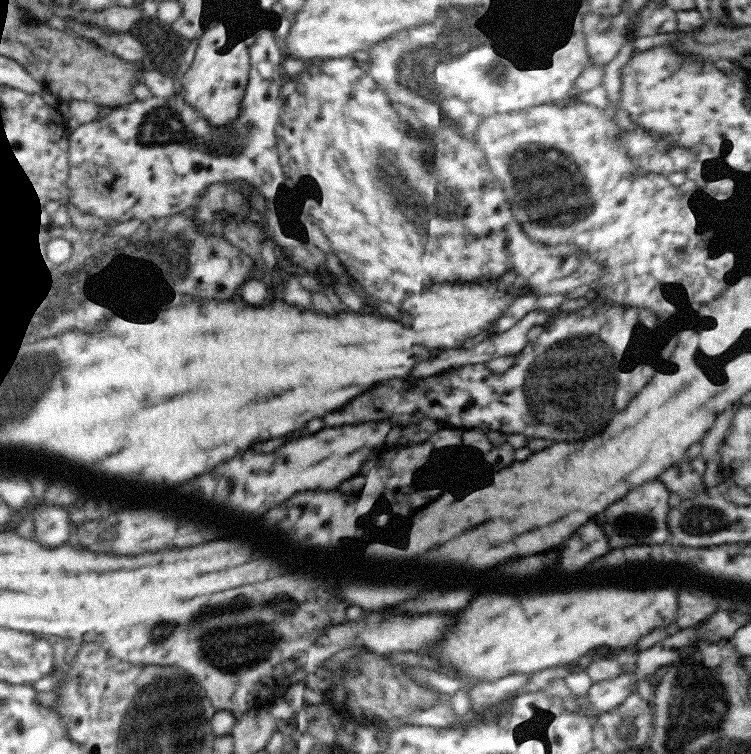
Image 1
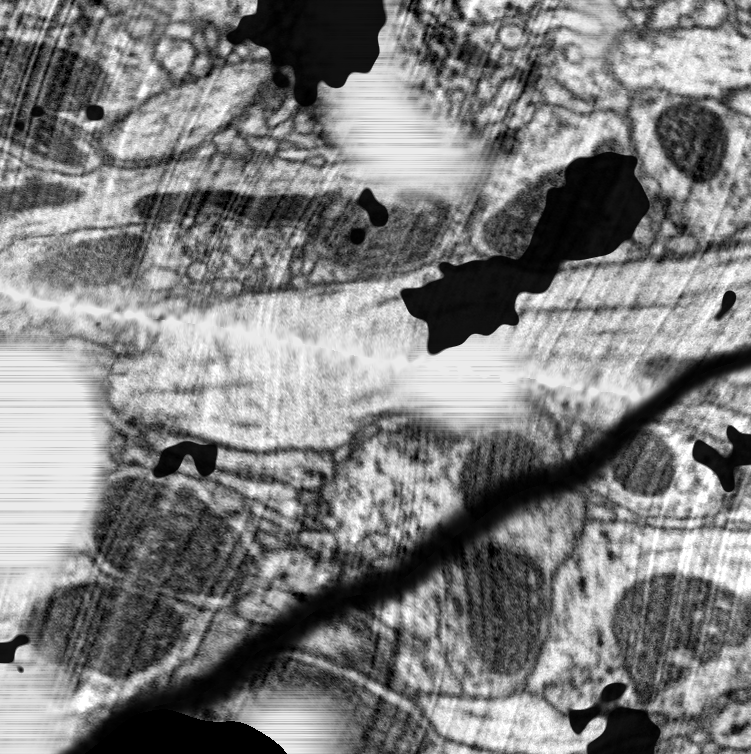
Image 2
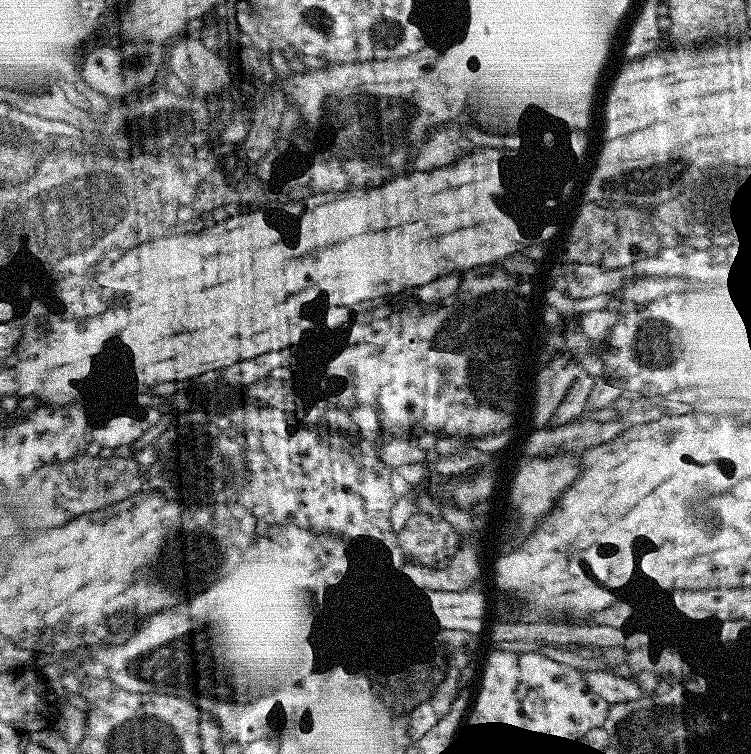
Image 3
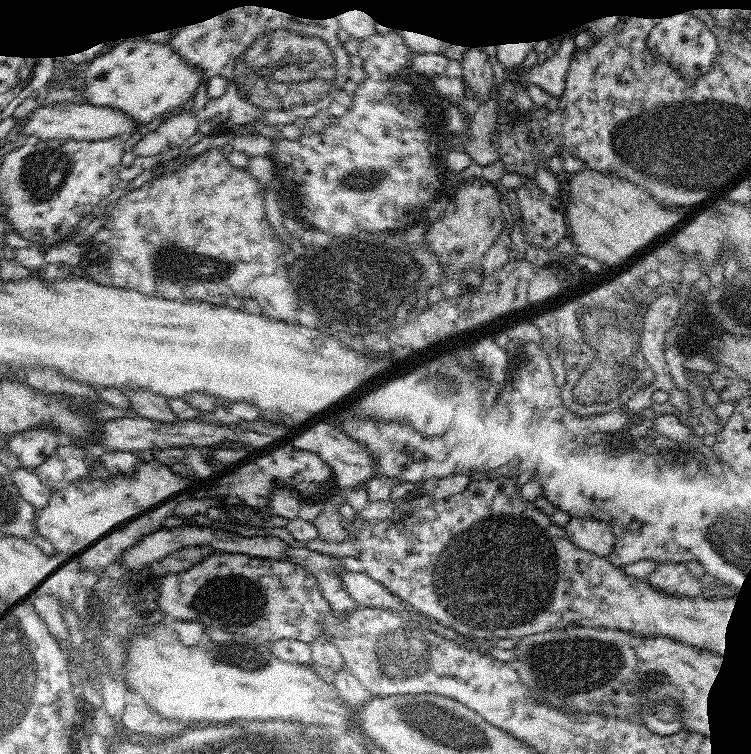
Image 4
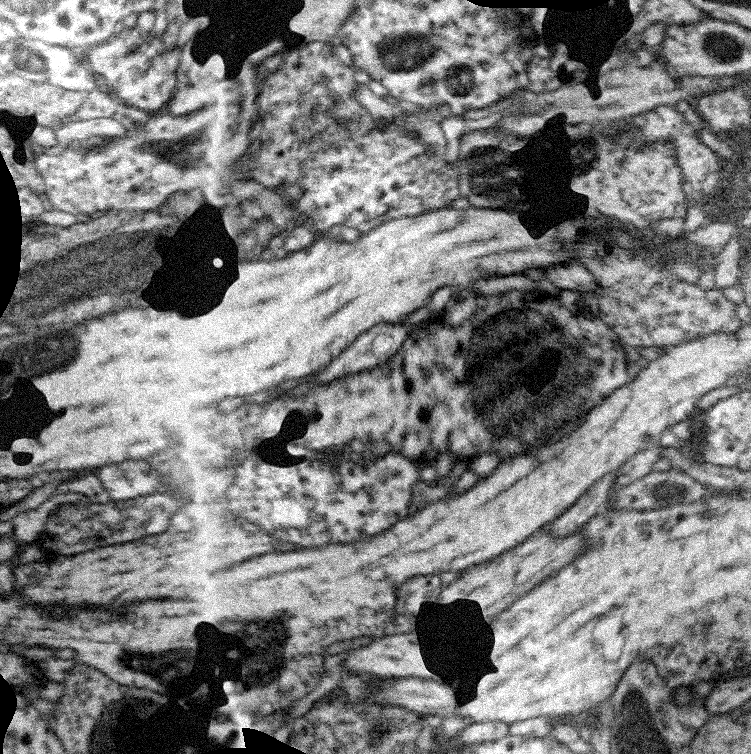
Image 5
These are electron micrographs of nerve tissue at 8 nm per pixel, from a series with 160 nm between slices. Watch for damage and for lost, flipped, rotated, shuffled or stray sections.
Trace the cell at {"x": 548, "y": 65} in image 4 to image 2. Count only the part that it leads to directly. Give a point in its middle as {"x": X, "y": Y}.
{"x": 176, "y": 54}

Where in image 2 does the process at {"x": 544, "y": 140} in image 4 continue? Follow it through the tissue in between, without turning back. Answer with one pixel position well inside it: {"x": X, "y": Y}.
{"x": 86, "y": 75}

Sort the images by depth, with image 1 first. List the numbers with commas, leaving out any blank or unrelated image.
1, 5, 3, 2, 4

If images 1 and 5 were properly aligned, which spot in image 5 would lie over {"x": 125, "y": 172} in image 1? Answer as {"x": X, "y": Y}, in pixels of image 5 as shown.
{"x": 104, "y": 184}

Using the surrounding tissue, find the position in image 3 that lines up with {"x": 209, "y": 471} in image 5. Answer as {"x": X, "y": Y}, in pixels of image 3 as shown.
{"x": 203, "y": 434}

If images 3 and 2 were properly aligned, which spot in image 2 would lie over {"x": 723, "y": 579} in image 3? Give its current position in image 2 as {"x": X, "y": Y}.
{"x": 673, "y": 695}

